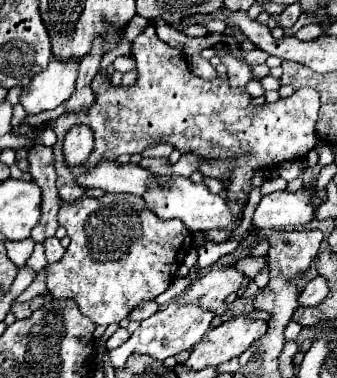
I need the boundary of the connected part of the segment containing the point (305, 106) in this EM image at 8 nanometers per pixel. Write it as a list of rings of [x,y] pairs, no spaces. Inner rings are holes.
[[[152,23],[148,25],[148,29],[144,33],[140,33],[134,39],[132,57],[134,57],[134,61],[140,69],[134,85],[114,87],[110,83],[110,79],[106,79],[104,75],[96,75],[92,79],[92,93],[96,93],[94,105],[90,105],[82,113],[64,113],[64,115],[60,115],[58,119],[54,119],[52,123],[46,125],[56,133],[56,145],[52,147],[54,149],[54,167],[56,167],[58,175],[56,185],[58,185],[60,197],[66,203],[78,201],[86,195],[88,189],[80,189],[80,185],[76,183],[76,176],[95,167],[99,160],[116,159],[124,153],[130,153],[130,155],[142,153],[148,145],[154,145],[158,141],[166,141],[174,135],[176,137],[176,149],[180,153],[194,153],[202,159],[234,159],[236,161],[238,167],[236,167],[232,179],[226,179],[224,185],[226,185],[226,191],[230,193],[228,203],[230,203],[232,211],[240,213],[240,209],[244,207],[248,193],[250,193],[250,179],[254,177],[254,173],[258,169],[278,167],[282,161],[288,161],[288,159],[302,159],[302,157],[306,157],[306,153],[310,149],[314,149],[320,143],[318,137],[316,137],[316,115],[318,115],[318,109],[320,109],[320,97],[310,87],[296,91],[288,99],[278,99],[276,103],[264,103],[260,107],[254,107],[250,103],[250,95],[242,87],[230,87],[228,85],[226,75],[220,75],[214,81],[198,79],[190,71],[184,55],[156,37],[156,29],[154,29]],[[72,125],[90,125],[95,138],[94,149],[88,161],[83,167],[74,170],[66,169],[66,165],[62,161],[62,139]]]

